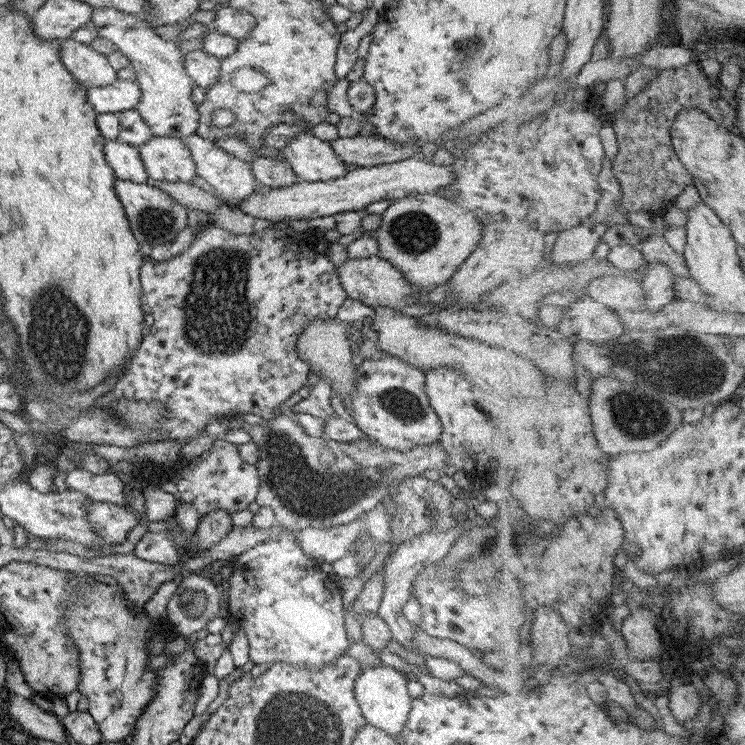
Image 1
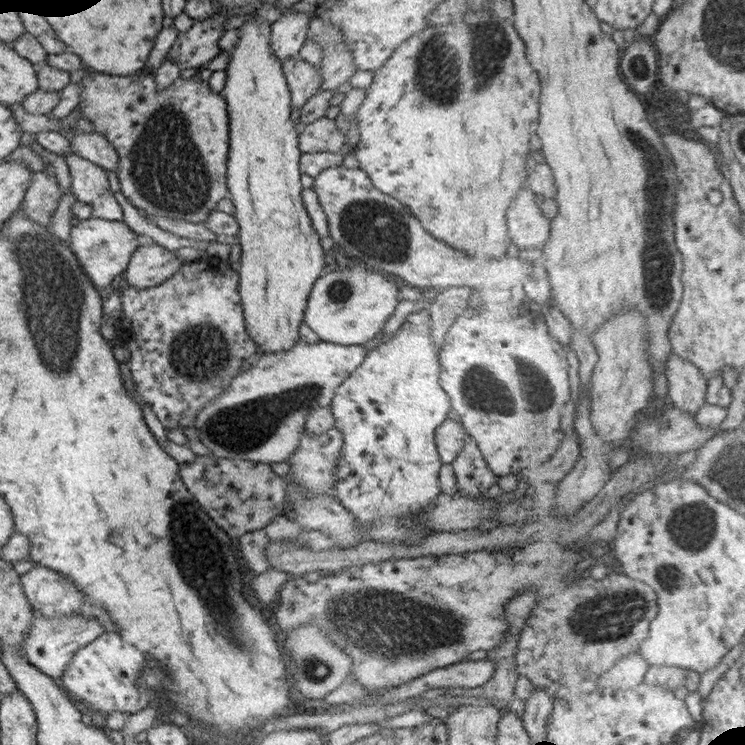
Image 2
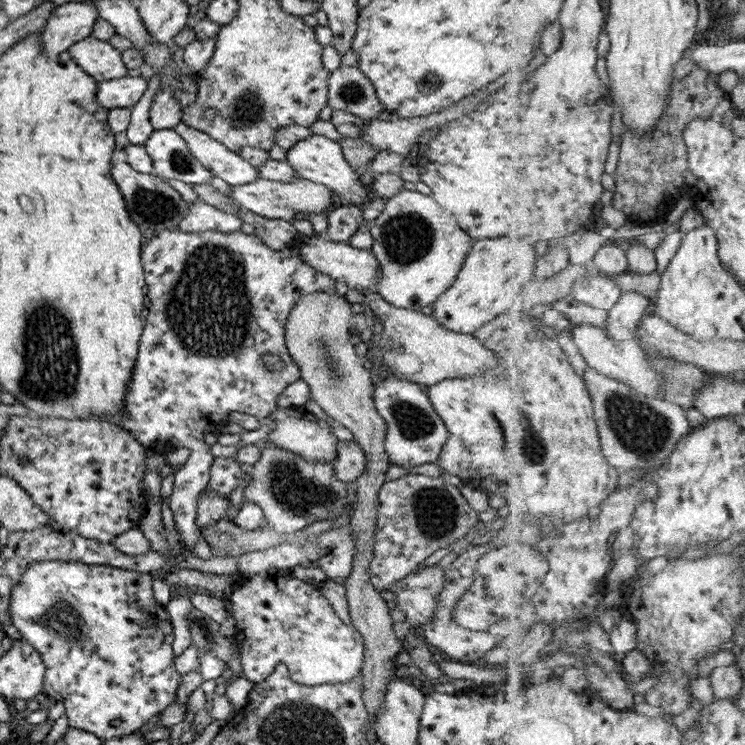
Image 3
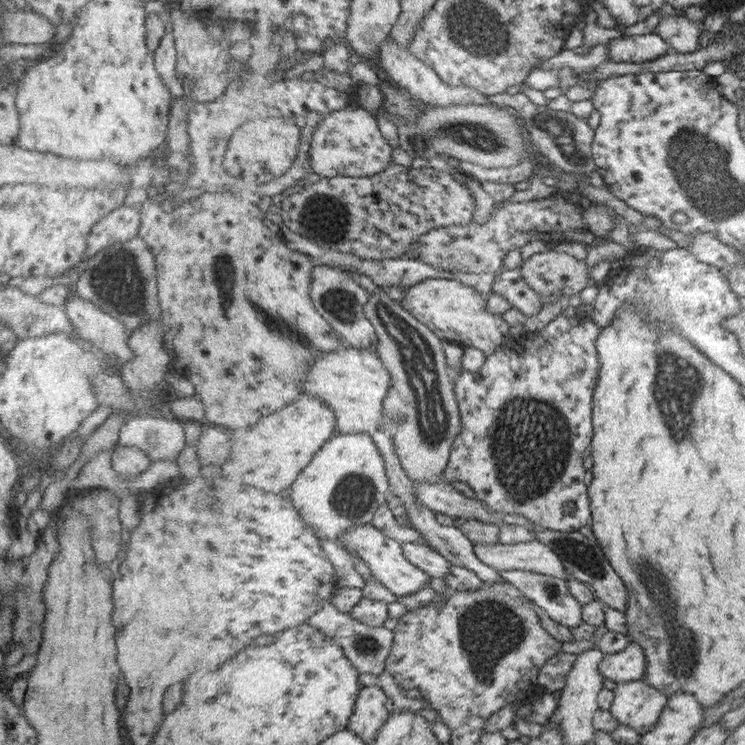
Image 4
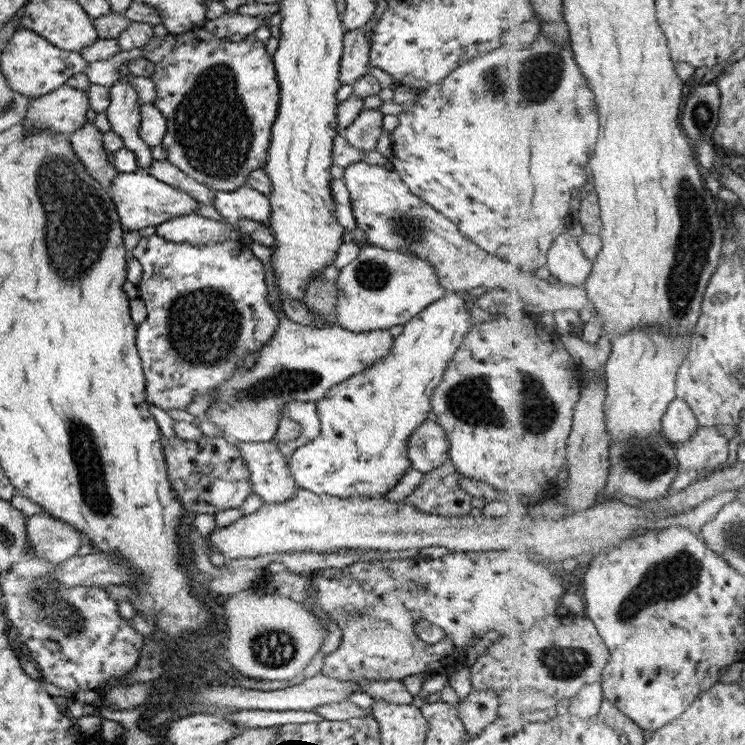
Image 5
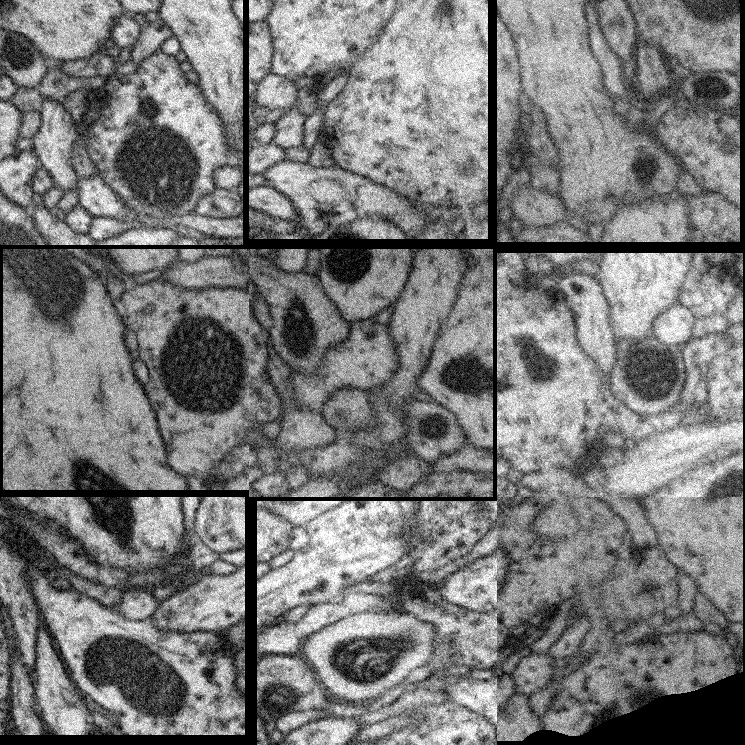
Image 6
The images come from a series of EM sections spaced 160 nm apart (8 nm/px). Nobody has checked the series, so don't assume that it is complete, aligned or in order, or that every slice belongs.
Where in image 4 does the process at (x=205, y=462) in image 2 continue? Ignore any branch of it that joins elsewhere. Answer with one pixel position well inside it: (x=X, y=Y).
(x=552, y=272)

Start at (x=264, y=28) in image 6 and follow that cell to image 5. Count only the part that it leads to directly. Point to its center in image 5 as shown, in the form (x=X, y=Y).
(x=353, y=63)

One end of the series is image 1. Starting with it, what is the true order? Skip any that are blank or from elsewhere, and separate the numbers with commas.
1, 3, 4, 6, 5, 2

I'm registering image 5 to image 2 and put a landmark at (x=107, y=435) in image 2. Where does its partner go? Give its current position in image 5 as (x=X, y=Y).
(x=97, y=391)

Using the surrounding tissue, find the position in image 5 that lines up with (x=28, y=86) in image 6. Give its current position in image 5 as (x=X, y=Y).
(x=123, y=18)

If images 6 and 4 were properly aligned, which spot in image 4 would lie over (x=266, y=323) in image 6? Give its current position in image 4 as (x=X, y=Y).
(x=454, y=457)

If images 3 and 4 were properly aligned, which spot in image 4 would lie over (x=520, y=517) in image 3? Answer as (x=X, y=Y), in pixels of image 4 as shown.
(x=240, y=204)

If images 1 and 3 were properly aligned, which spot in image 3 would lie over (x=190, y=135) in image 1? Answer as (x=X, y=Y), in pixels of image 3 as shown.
(x=190, y=130)

